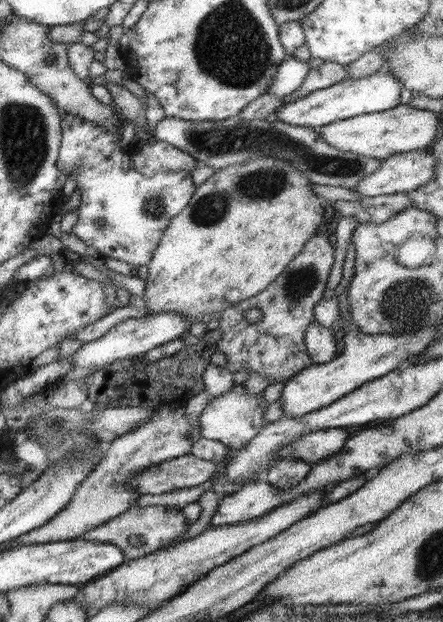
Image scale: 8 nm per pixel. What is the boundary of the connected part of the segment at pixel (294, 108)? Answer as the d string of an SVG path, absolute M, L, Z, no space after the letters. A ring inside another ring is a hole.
M394 72L374 74L365 78L342 80L340 83L327 87L325 90L316 90L304 98L282 106L277 114L277 120L292 126L307 127L319 130L334 122L354 118L361 114L383 113L386 110L400 106L402 82L394 77Z

